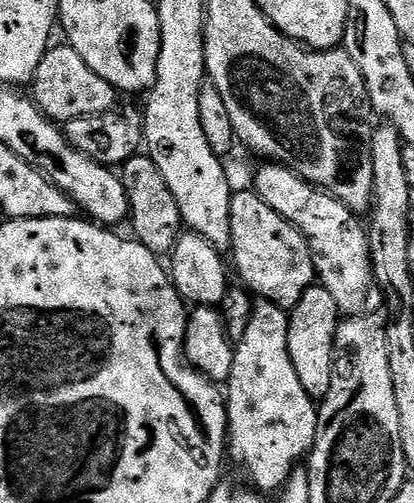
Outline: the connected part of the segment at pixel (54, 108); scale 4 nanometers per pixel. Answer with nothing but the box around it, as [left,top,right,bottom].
[29,44,116,126]

